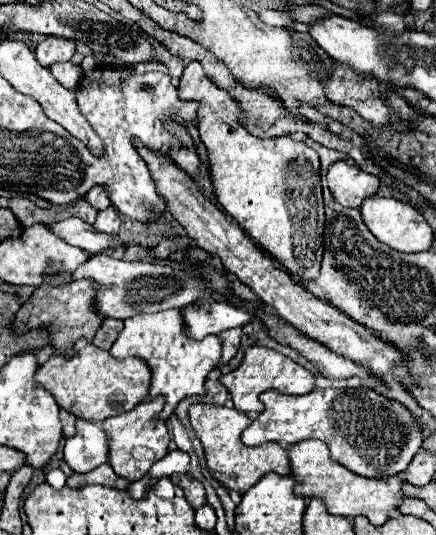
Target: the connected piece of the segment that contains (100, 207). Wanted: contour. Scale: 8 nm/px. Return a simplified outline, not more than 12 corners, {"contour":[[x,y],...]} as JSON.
{"contour":[[94,187],[86,199],[96,211],[110,207],[104,187]]}

